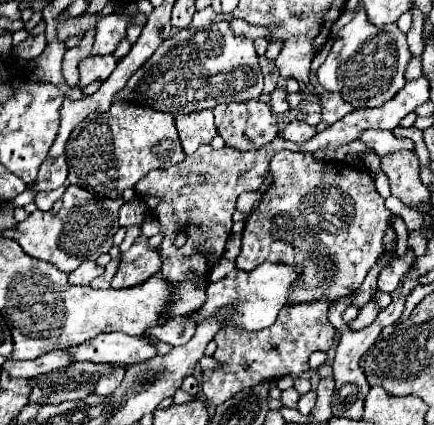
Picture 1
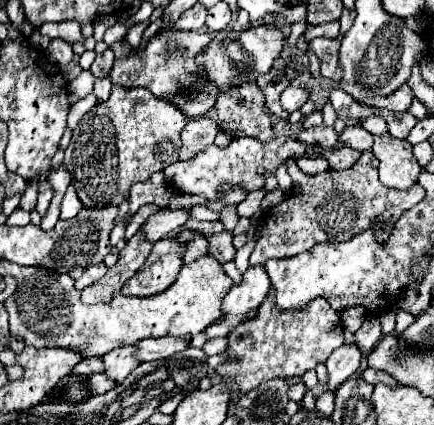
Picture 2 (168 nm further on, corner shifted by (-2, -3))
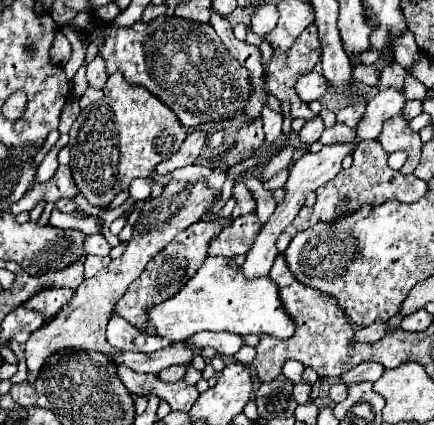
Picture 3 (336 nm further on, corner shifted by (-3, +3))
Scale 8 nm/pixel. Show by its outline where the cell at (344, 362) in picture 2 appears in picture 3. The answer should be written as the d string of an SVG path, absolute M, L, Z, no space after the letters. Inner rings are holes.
M378 320L378 322L374 322L374 324L370 324L370 326L362 328L362 330L358 330L356 336L354 336L354 342L378 342L388 330L390 330L388 324L384 320Z

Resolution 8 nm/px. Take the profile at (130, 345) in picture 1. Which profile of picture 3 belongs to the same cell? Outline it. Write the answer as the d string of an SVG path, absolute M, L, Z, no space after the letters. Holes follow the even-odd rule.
M198 332L188 338L188 344L194 348L194 352L200 348L214 348L222 356L234 356L242 348L244 338L230 332Z

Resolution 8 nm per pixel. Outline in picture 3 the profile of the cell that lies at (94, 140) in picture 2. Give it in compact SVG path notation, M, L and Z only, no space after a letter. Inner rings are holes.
M114 72L112 76L108 76L102 92L104 96L96 100L90 108L82 110L76 122L72 124L70 144L68 144L72 156L70 168L76 186L92 206L108 206L118 192L128 190L132 180L148 178L154 172L154 168L162 160L170 158L170 154L178 152L180 144L186 140L186 128L178 122L176 114L166 104L162 104L154 94L150 94L146 88L126 82L122 72Z

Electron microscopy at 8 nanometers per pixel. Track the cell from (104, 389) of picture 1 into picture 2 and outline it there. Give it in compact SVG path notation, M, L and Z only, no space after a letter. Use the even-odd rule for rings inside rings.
M123 346L123 348L115 348L111 352L107 352L101 360L105 364L105 370L103 374L115 382L115 384L121 384L129 372L133 372L137 368L137 360L135 360L135 348L133 346Z

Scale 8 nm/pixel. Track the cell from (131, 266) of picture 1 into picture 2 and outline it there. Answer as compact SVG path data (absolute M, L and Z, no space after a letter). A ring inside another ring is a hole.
M167 238L153 242L151 252L141 266L141 272L137 272L137 276L133 276L133 280L129 280L121 292L125 296L151 296L163 292L173 284L179 268L183 266L181 252L183 246L179 242Z

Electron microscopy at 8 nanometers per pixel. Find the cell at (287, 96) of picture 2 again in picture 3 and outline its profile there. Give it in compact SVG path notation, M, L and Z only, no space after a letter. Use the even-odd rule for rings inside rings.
M308 72L304 74L298 84L296 84L296 92L304 102L312 102L312 100L320 100L324 96L328 88L326 78L322 78L322 74L318 72Z

